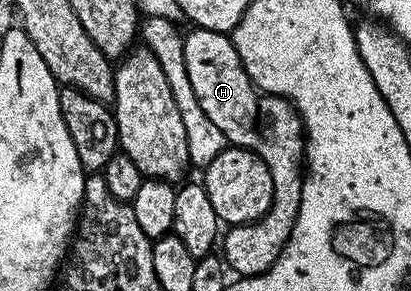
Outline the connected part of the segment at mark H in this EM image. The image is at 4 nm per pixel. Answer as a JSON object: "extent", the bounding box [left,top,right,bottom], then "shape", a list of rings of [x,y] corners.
{"extent":[183,28,305,275],"shape":[[[191,28],[191,31],[183,34],[183,47],[189,84],[193,84],[197,104],[201,104],[205,116],[209,116],[209,120],[221,128],[230,145],[252,150],[269,168],[269,176],[273,176],[273,200],[269,212],[245,226],[230,227],[221,238],[221,257],[234,273],[236,270],[236,275],[264,274],[281,256],[301,208],[305,177],[303,124],[251,124],[259,116],[263,94],[257,92],[255,83],[245,72],[234,41],[227,34]]]}

